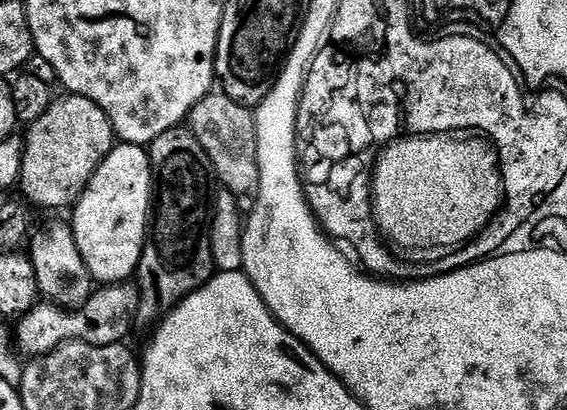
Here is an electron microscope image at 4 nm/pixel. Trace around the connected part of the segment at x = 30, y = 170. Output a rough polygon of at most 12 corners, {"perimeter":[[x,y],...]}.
{"perimeter":[[68,92],[23,138],[19,187],[76,206],[115,145],[99,104]]}

